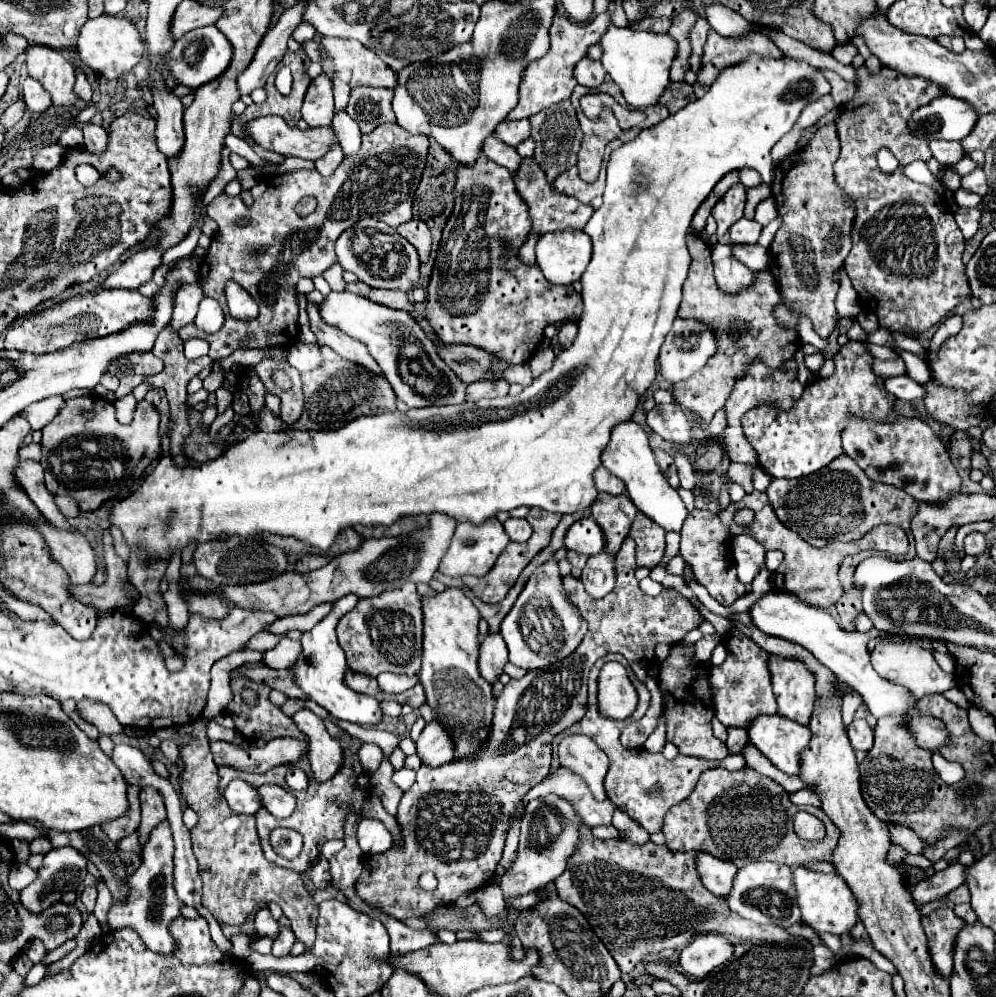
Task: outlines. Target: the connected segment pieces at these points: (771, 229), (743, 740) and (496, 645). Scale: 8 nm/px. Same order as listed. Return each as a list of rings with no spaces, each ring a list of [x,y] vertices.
[[[776,218],[776,220],[772,220],[768,226],[764,226],[764,230],[762,230],[760,238],[758,238],[758,244],[760,244],[760,246],[764,246],[764,248],[768,248],[778,228],[780,228],[780,218]]]
[[[730,728],[730,730],[728,730],[726,746],[728,746],[728,752],[730,752],[730,754],[740,754],[748,742],[750,742],[750,740],[748,740],[744,728]]]
[[[488,634],[480,644],[478,654],[478,672],[482,672],[482,678],[490,684],[500,680],[504,674],[504,664],[508,662],[506,642],[500,634]]]

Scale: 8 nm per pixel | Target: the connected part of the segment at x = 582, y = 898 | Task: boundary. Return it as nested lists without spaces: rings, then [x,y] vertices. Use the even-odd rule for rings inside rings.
[[[582,824],[578,848],[574,850],[574,856],[570,856],[570,864],[566,866],[566,872],[558,876],[554,884],[558,896],[564,902],[576,906],[586,916],[586,920],[590,922],[602,944],[610,950],[622,974],[632,972],[634,966],[646,960],[648,954],[658,954],[670,948],[672,950],[684,948],[698,934],[708,934],[708,932],[724,934],[724,936],[730,934],[734,938],[758,942],[760,926],[730,912],[730,908],[726,908],[724,898],[714,896],[702,886],[696,870],[696,856],[698,852],[670,852],[670,848],[652,842],[638,846],[624,838],[598,840],[592,836],[590,828]]]

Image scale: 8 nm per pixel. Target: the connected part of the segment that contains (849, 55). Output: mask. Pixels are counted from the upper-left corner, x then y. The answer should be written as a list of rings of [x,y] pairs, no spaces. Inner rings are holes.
[[[843,44],[836,46],[830,53],[834,58],[838,58],[842,64],[851,65],[854,56],[858,54],[858,50],[853,44]]]

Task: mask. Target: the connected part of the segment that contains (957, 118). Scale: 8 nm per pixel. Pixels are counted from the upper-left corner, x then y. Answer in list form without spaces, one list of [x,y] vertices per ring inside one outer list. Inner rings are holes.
[[[940,96],[916,110],[908,126],[920,138],[962,140],[972,132],[976,122],[978,114],[970,108],[970,104],[966,104],[966,100],[958,100],[956,96]]]

